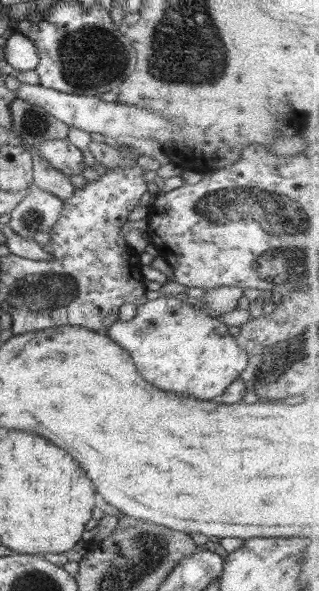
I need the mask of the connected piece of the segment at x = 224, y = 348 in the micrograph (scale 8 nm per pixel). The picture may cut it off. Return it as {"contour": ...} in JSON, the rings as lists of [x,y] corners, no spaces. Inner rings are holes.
{"contour":[[[162,294],[157,300],[147,300],[145,304],[136,308],[132,320],[124,322],[118,319],[110,324],[104,333],[130,353],[138,374],[146,382],[162,390],[190,394],[192,398],[200,400],[219,398],[230,384],[240,378],[241,372],[249,363],[249,354],[238,346],[235,336],[228,332],[227,325],[214,317],[206,316],[186,301],[176,300],[173,296],[167,297]]]}

